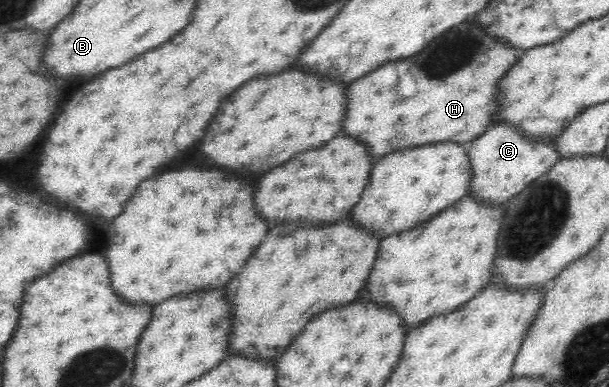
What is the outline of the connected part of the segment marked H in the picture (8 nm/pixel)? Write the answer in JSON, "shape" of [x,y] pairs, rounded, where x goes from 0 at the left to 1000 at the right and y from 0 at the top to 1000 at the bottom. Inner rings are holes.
{"shape":[[[770,49],[767,59],[757,59],[754,70],[744,70],[741,80],[721,90],[714,106],[708,106],[695,132],[675,145],[675,194],[685,209],[688,240],[672,256],[672,266],[662,251],[652,245],[652,163],[635,163],[622,173],[619,183],[586,204],[573,220],[573,302],[567,302],[567,344],[560,349],[586,349],[599,354],[606,375],[612,375],[612,395],[619,406],[629,406],[632,395],[645,395],[645,385],[657,388],[696,377],[698,372],[719,372],[721,367],[765,370],[787,354],[801,328],[808,326],[806,302],[814,282],[816,214],[828,199],[842,163],[852,147],[829,111],[810,106],[790,70]]]}

